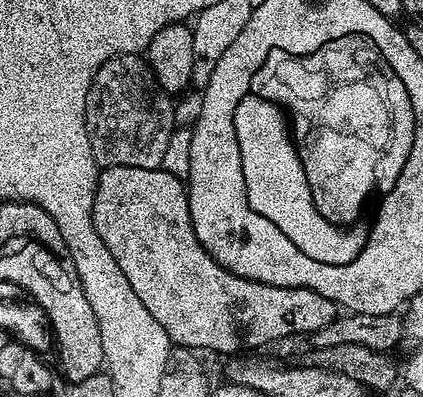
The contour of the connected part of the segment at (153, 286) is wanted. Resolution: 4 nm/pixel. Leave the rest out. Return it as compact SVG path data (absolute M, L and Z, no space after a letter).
M122 165L102 168L97 178L93 222L99 239L103 239L103 243L107 243L107 251L115 255L119 271L127 275L127 283L131 283L135 295L143 299L143 307L151 311L155 323L167 331L174 346L237 355L242 350L260 350L257 349L260 345L269 345L284 337L297 337L300 333L311 335L338 317L338 305L315 291L299 287L271 287L267 283L243 279L215 263L195 235L186 182L167 170L165 167L144 169Z

